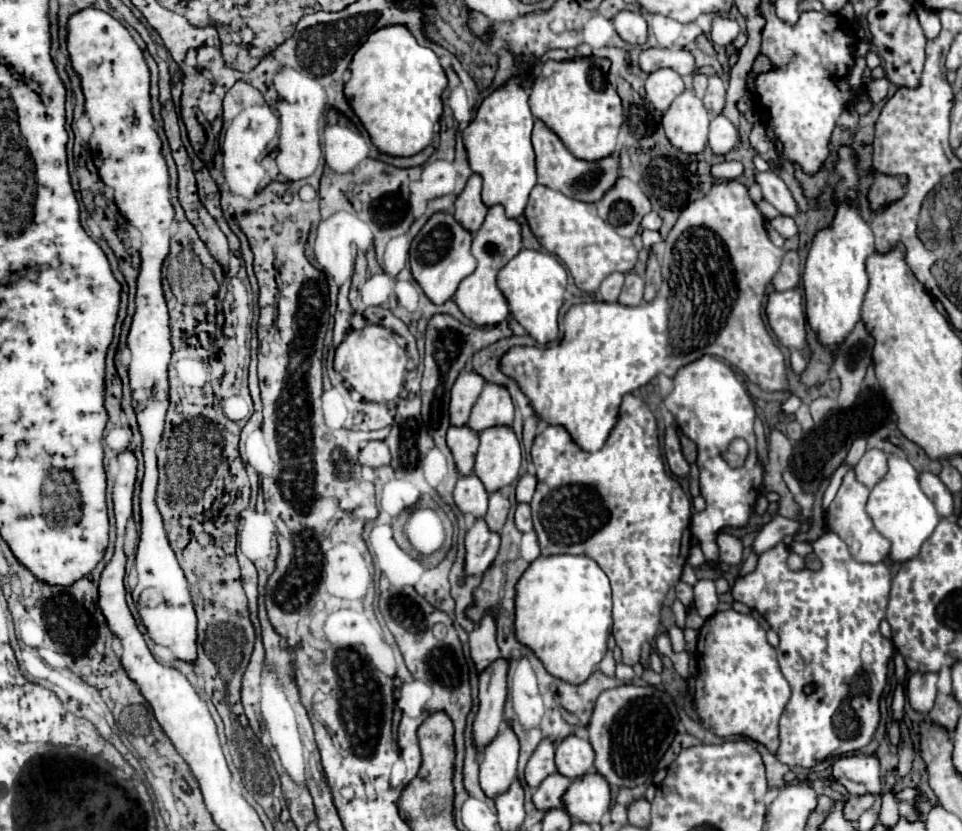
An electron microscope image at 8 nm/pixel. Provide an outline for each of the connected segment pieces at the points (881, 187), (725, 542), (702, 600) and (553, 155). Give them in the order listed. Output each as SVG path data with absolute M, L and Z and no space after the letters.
M876 172L876 182L870 192L870 204L872 210L882 210L888 202L894 202L902 196L906 190L906 178L904 176L882 176Z
M722 532L718 536L718 546L720 546L720 558L722 558L722 562L726 562L730 566L742 562L744 546L742 546L739 538L732 536L732 534Z
M712 580L698 582L694 586L694 602L696 602L696 612L706 620L710 618L716 608L718 608L718 594L716 594L716 584Z
M534 122L534 132L532 132L532 144L536 152L536 170L538 170L538 184L548 186L556 192L562 192L568 198L580 200L580 202L600 202L608 190L614 188L616 180L620 178L620 164L618 164L618 154L610 154L606 158L600 158L596 162L580 160L570 150L562 144L562 140L542 122Z

